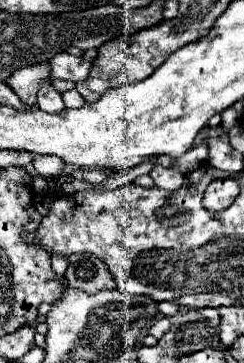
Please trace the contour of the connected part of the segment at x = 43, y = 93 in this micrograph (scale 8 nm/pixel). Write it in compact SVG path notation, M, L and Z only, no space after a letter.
M49 81L41 83L41 89L39 89L39 103L37 107L41 111L47 111L47 113L61 113L65 109L65 103L61 99L61 93L57 93Z

